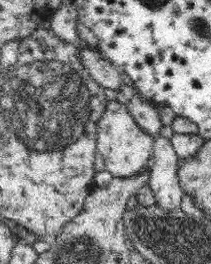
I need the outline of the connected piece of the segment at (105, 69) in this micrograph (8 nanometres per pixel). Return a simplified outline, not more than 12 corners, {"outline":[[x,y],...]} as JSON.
{"outline":[[81,50],[88,75],[105,89],[124,84],[120,70],[98,51]]}

